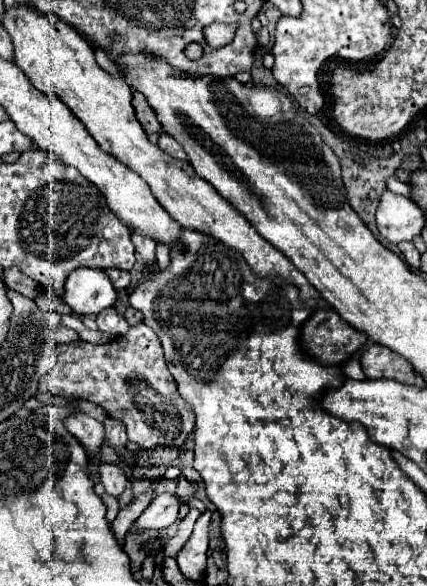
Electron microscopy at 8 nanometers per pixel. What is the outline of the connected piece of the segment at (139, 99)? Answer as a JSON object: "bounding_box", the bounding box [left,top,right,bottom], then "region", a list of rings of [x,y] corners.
{"bounding_box":[133,92,161,134],"region":[[[133,92],[133,108],[135,108],[135,116],[137,116],[139,124],[143,126],[143,130],[147,134],[161,132],[161,126],[155,118],[155,112],[151,112],[151,106],[147,106],[147,100],[143,100],[143,94]]]}

